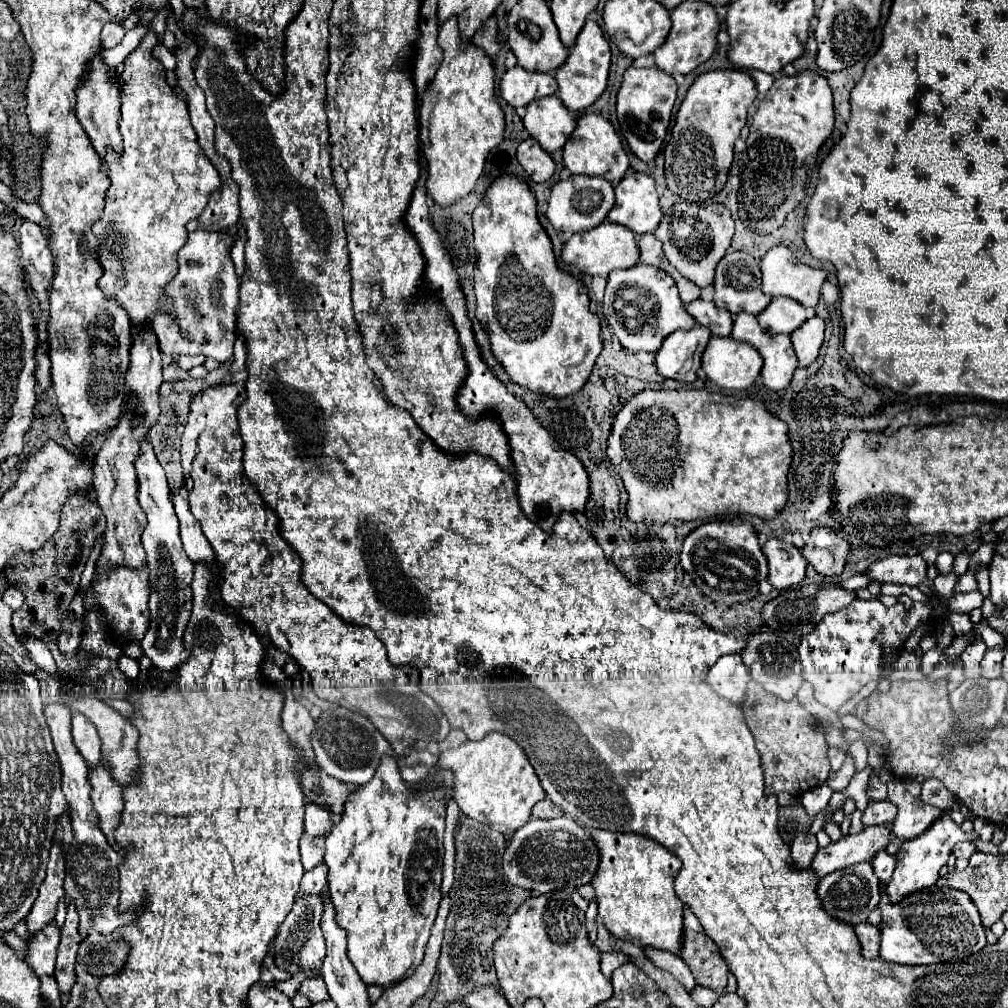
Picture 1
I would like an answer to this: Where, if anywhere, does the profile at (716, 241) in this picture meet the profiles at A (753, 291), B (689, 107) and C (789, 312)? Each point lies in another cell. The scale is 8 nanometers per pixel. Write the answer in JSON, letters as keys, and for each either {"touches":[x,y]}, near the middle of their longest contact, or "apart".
{"A":{"touches":[717,263]},"B":{"touches":[695,201]},"C":"apart"}

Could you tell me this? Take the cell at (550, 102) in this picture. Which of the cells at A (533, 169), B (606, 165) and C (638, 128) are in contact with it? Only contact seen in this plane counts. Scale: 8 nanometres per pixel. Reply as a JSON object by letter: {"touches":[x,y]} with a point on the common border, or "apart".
{"A":{"touches":[540,144]},"B":{"touches":[572,132]},"C":"apart"}

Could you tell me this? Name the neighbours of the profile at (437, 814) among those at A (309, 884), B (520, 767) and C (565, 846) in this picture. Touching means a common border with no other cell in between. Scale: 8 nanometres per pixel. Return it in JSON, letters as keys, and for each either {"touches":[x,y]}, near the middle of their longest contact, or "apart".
{"A":{"touches":[326,875]},"B":{"touches":[431,790]},"C":"apart"}

